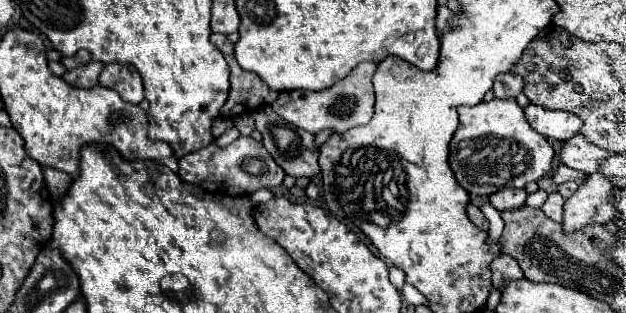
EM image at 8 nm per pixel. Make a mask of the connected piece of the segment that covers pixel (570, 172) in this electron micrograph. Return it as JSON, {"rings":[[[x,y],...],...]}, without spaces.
{"rings":[[[560,165],[556,171],[554,171],[554,175],[552,175],[552,179],[554,179],[554,183],[568,183],[568,181],[576,181],[576,179],[582,179],[582,177],[586,177],[582,171],[576,171],[576,169],[572,169],[572,167],[564,167],[564,165]]]}

